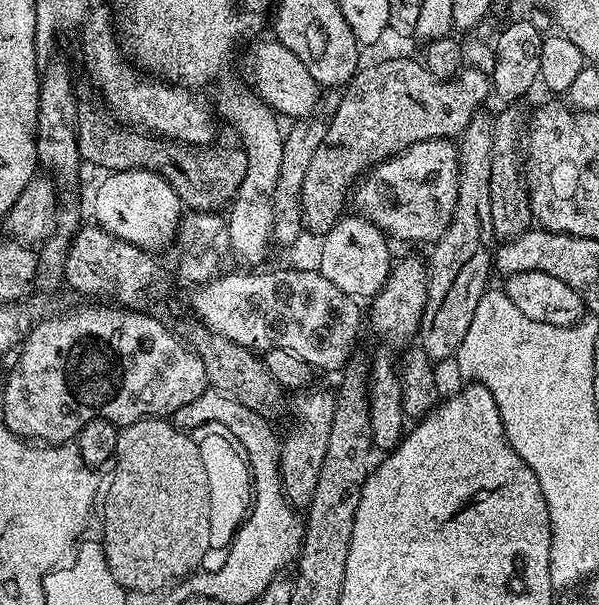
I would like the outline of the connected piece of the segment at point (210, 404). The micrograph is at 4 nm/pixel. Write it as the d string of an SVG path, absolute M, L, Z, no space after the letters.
M206 392L190 404L178 408L170 415L171 423L177 430L193 430L202 424L228 422L236 434L240 434L243 445L255 465L255 481L259 486L259 498L252 520L245 527L244 550L248 554L268 554L268 566L277 566L281 571L291 567L300 557L300 547L304 540L304 526L296 519L297 511L290 505L284 488L280 484L280 442L278 436L263 422L257 411L238 404L234 399L219 392Z

